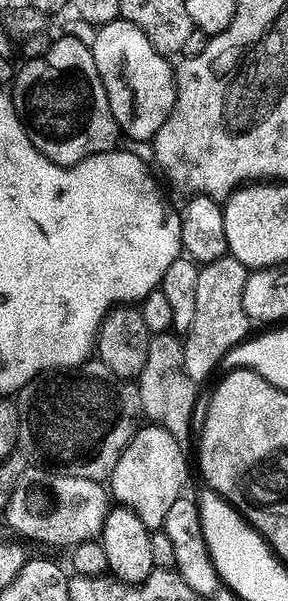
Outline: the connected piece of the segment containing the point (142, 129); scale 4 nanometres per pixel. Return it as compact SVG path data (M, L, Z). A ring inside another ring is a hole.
M119 17L113 22L107 22L106 25L99 27L95 34L96 39L91 39L90 42L94 64L98 64L98 76L106 88L110 112L118 124L119 133L123 137L125 134L132 142L146 142L155 138L158 128L162 128L162 124L174 108L176 75L173 63L168 63L171 61L165 55L159 54L147 36L125 18Z

